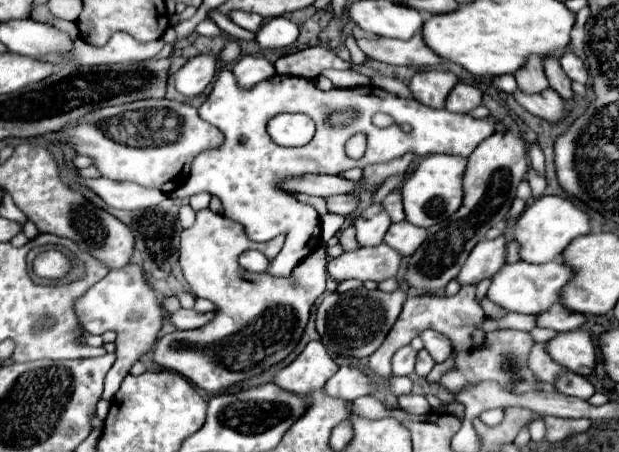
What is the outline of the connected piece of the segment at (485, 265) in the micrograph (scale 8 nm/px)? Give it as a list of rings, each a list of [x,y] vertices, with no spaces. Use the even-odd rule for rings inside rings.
[[[505,237],[477,243],[475,249],[471,251],[469,259],[465,261],[461,273],[457,275],[461,285],[479,283],[481,279],[497,273],[501,269],[501,265],[505,263],[505,243],[507,243]]]

